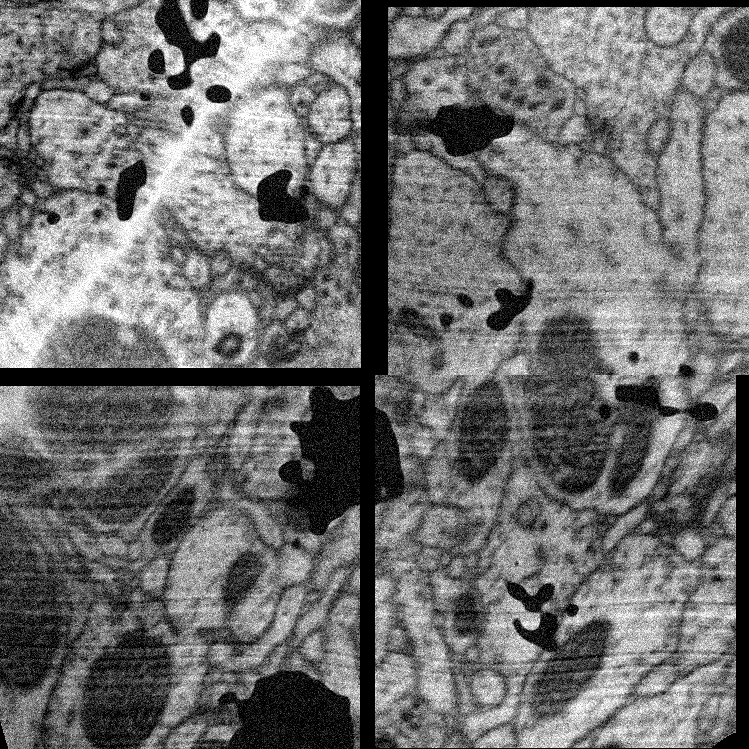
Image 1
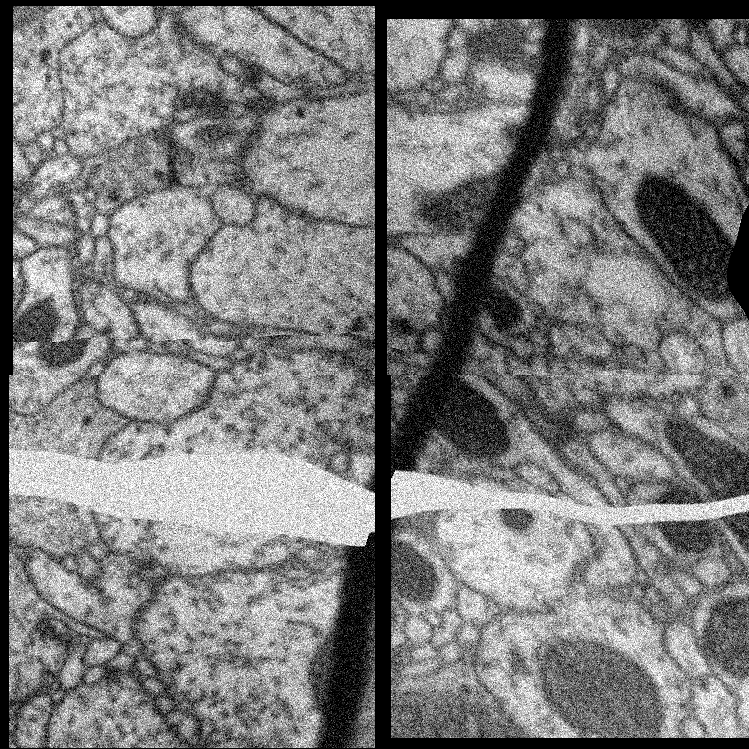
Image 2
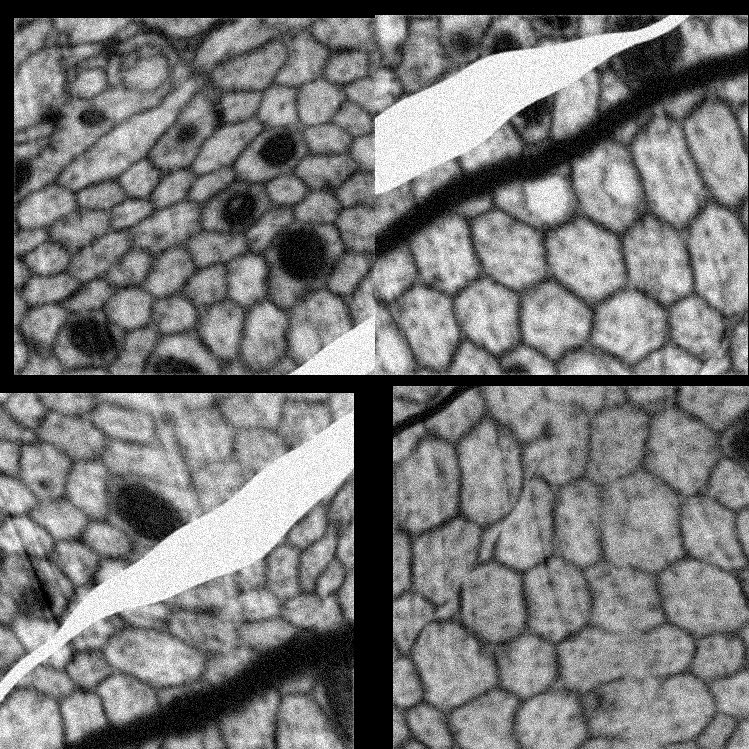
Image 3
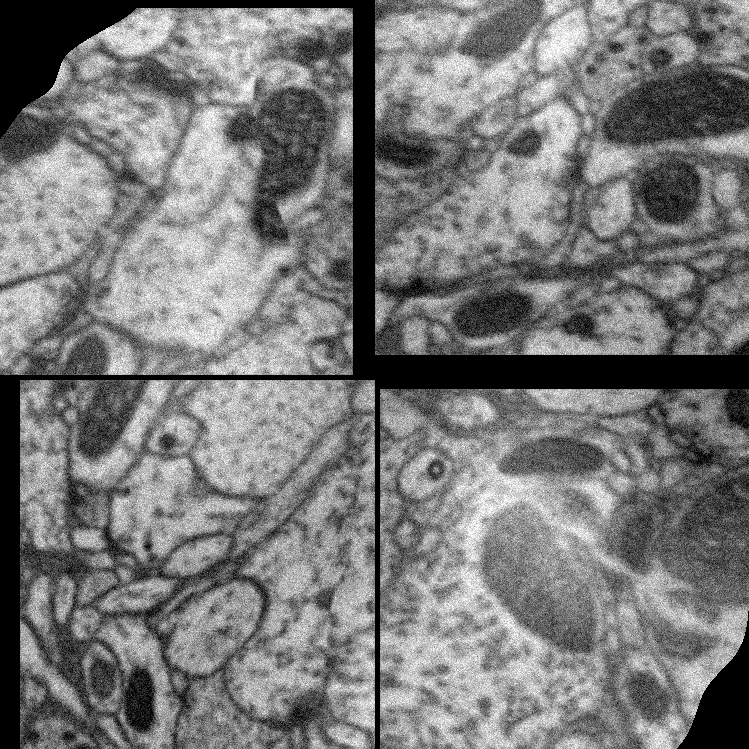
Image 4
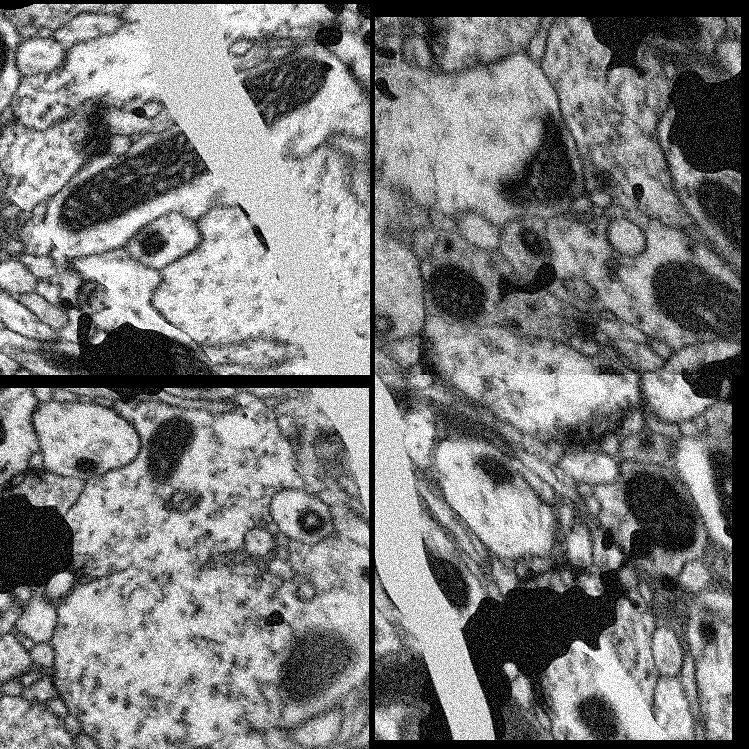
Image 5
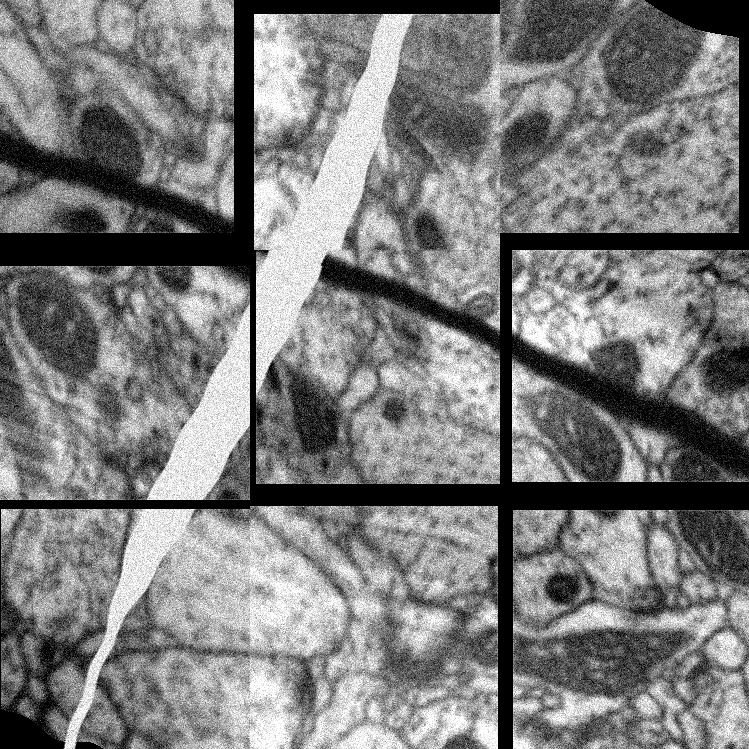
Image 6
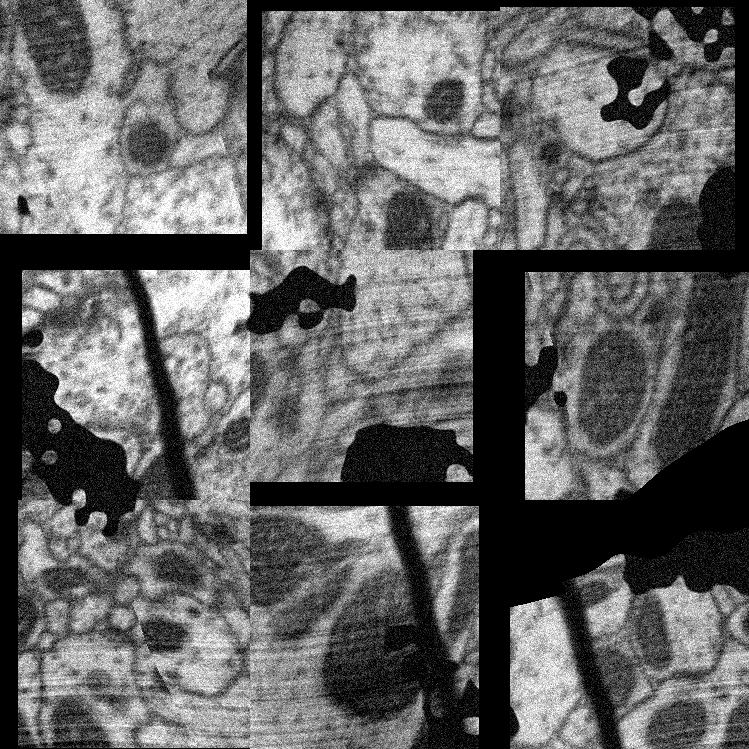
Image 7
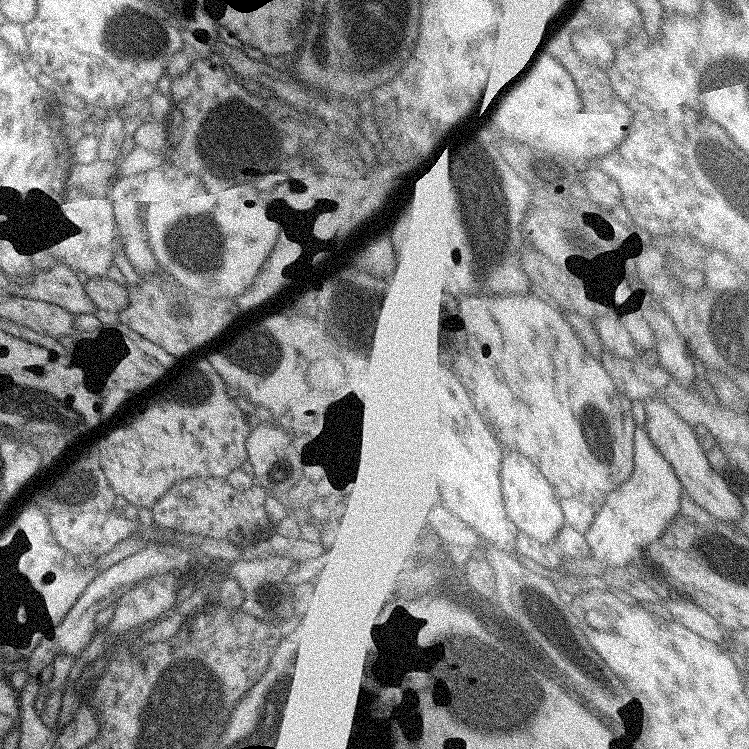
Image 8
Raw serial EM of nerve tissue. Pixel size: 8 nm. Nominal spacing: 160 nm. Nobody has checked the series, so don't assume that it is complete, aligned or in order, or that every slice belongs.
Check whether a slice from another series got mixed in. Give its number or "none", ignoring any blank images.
3

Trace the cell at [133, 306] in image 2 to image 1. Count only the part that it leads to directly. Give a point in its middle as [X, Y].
[334, 169]

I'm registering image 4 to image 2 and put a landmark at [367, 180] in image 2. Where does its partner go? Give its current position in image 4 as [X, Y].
[200, 313]

